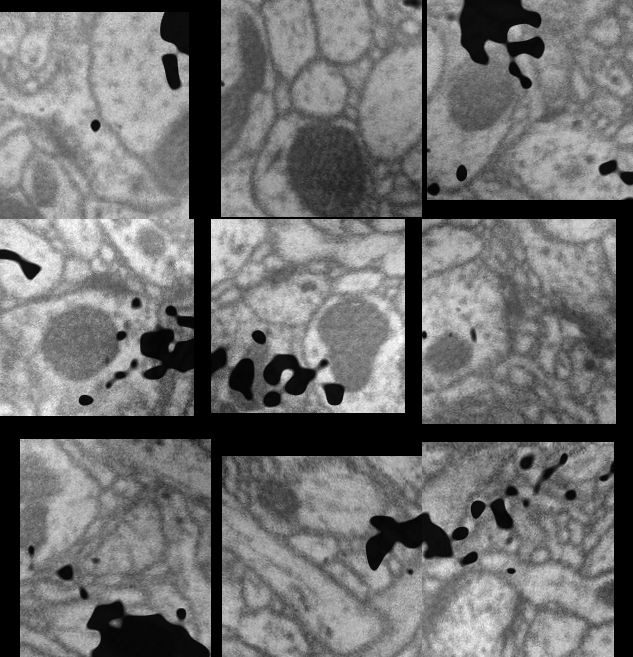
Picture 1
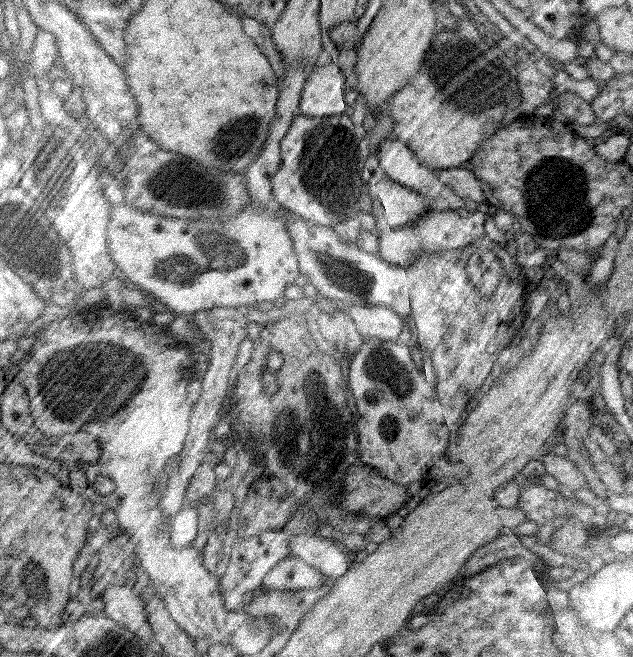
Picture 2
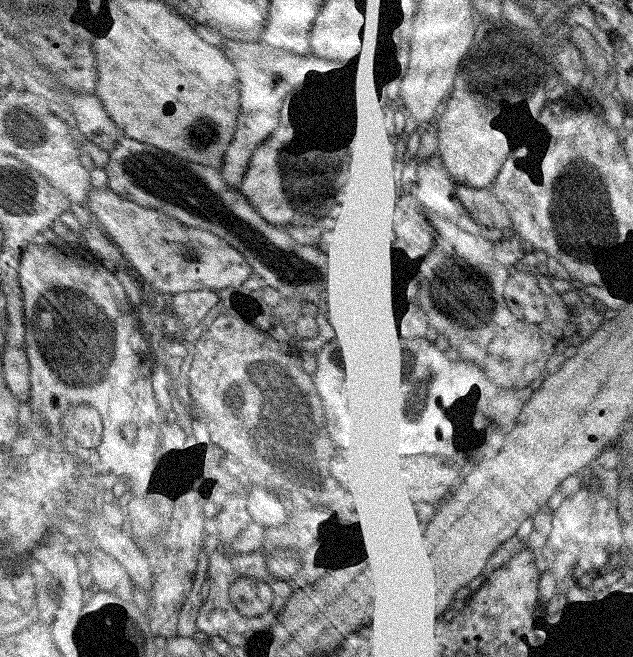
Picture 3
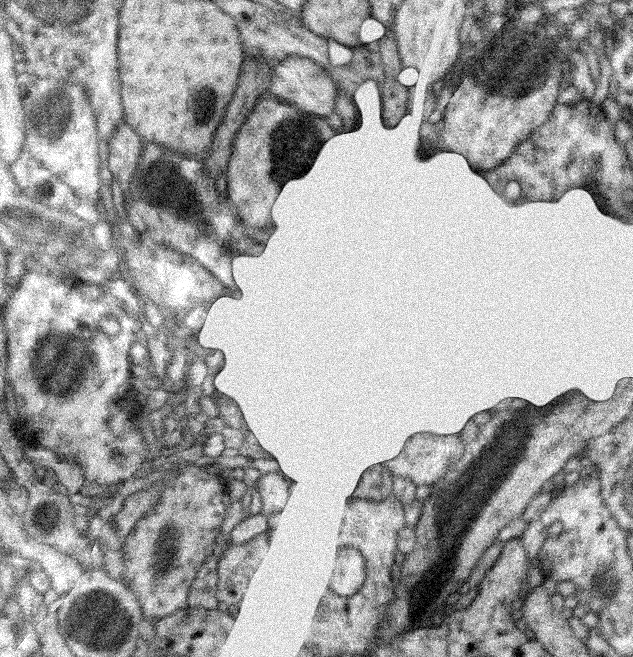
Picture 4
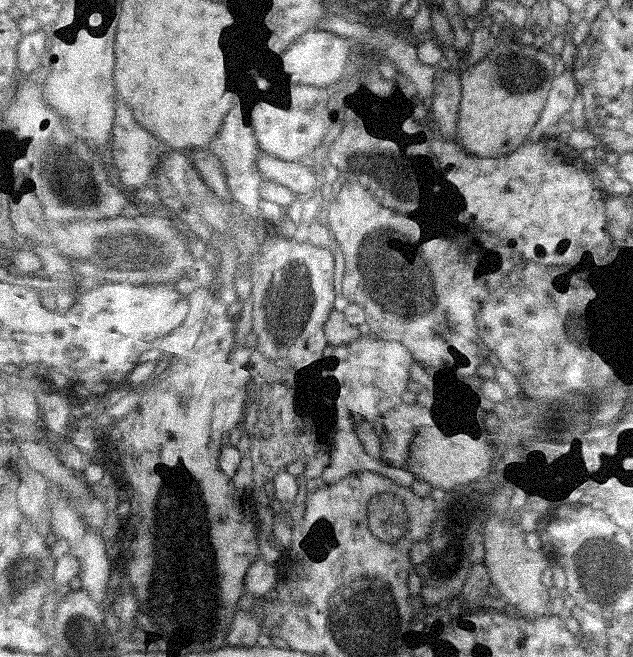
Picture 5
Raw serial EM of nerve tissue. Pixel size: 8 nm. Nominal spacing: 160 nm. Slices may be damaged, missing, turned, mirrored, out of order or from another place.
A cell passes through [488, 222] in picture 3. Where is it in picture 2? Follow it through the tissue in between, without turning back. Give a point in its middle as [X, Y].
[465, 182]

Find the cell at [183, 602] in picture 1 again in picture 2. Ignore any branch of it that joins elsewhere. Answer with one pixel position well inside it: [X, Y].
[126, 606]

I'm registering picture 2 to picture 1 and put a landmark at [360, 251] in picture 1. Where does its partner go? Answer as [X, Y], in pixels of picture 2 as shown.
[386, 282]

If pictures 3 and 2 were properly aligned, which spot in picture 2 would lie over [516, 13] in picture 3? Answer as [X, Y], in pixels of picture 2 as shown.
[489, 22]

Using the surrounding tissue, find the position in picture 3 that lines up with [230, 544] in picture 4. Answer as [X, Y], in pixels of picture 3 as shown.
[221, 559]

